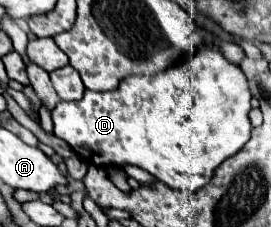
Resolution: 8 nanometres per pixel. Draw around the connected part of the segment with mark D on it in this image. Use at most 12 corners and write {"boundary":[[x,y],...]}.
{"boundary":[[217,44],[61,100],[53,134],[95,166],[193,194],[251,136]]}

